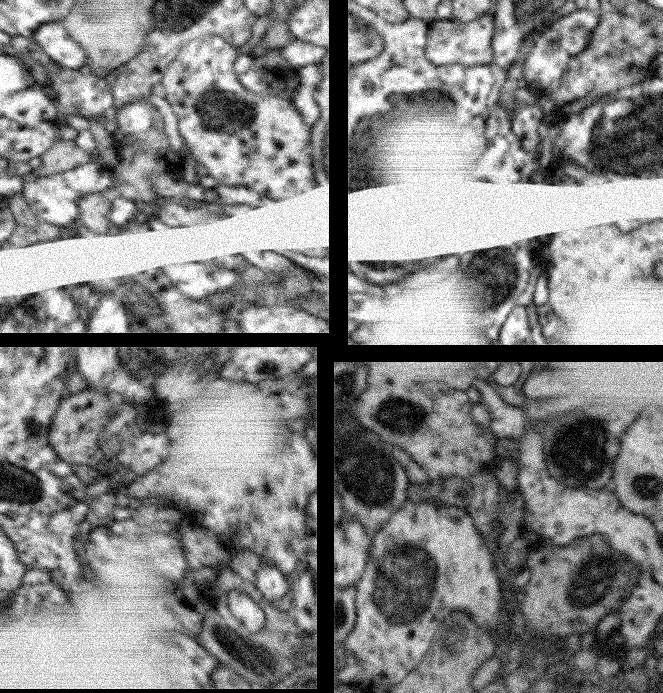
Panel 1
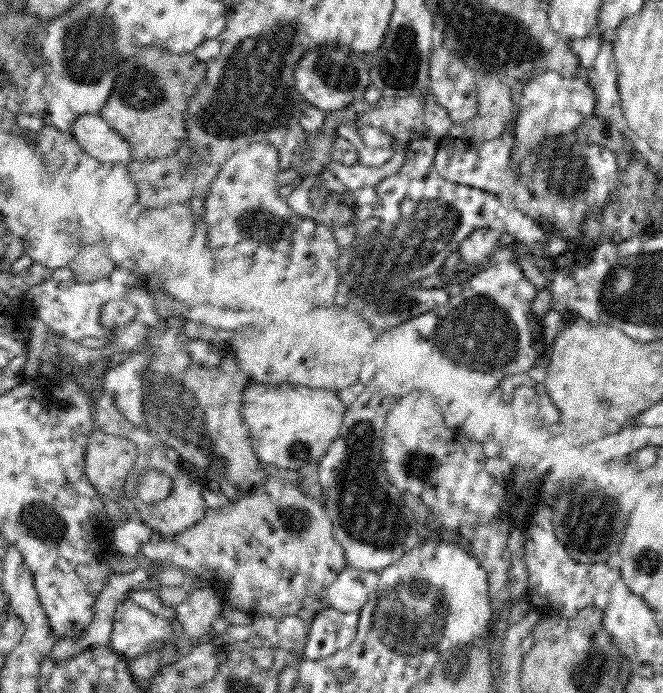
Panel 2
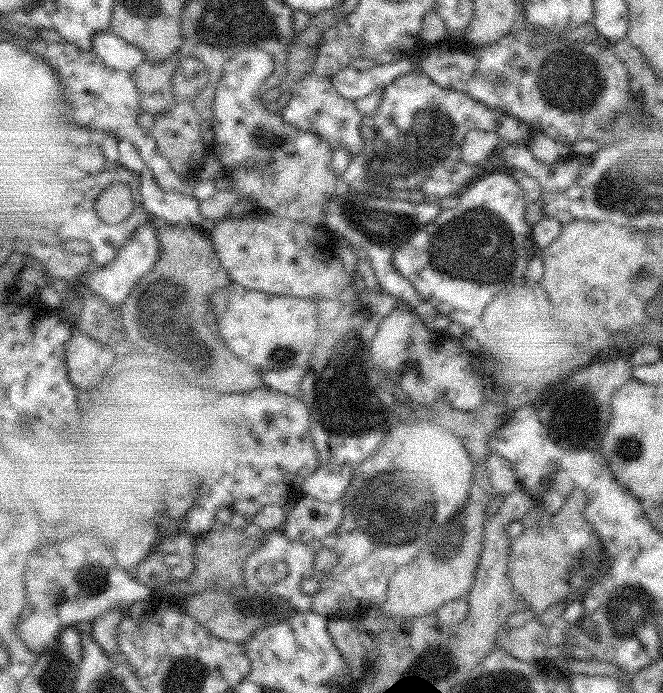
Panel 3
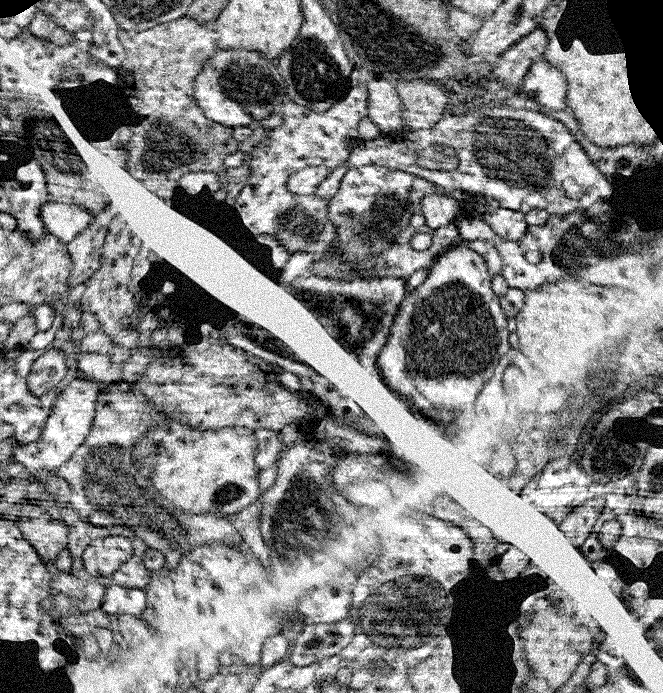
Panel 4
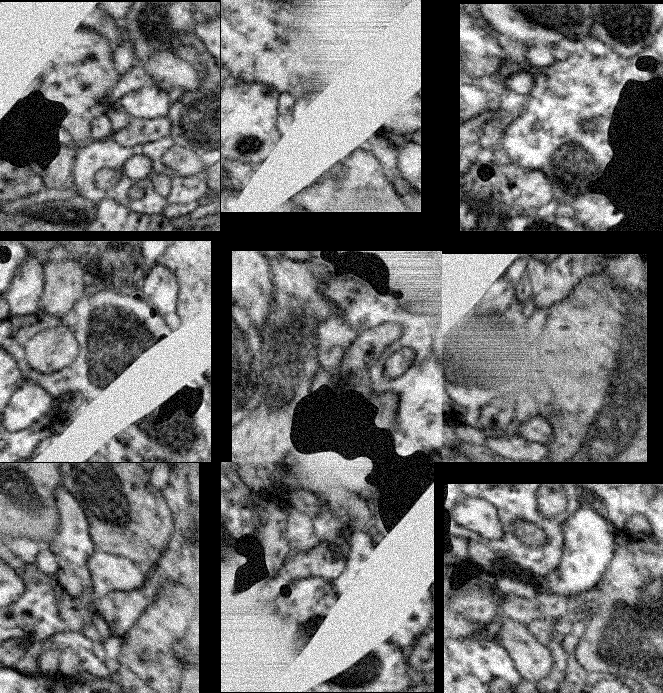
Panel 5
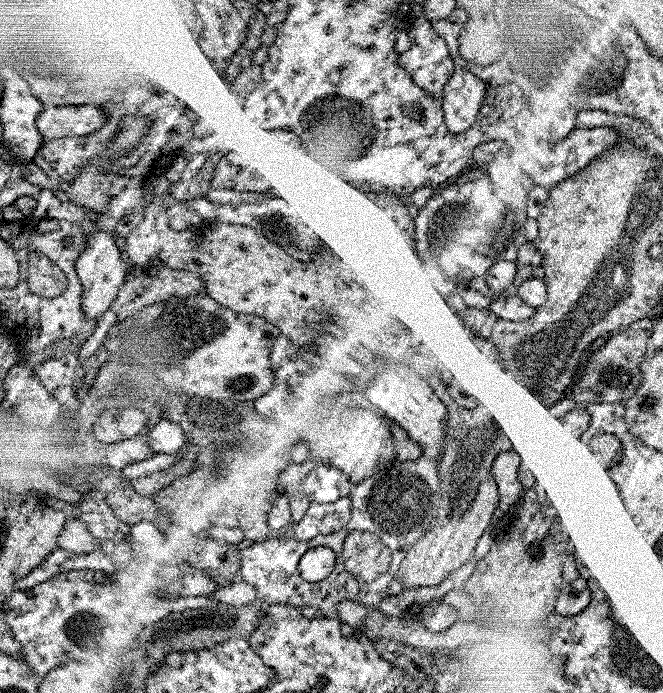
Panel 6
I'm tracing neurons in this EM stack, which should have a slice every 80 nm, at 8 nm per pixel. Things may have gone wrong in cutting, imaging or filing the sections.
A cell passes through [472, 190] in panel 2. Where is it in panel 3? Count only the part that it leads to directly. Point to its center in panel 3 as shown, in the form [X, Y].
[418, 124]

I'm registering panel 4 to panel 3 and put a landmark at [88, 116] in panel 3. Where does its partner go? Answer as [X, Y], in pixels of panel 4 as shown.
[28, 292]

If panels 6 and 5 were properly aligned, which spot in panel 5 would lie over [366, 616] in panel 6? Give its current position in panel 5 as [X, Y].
[180, 207]

